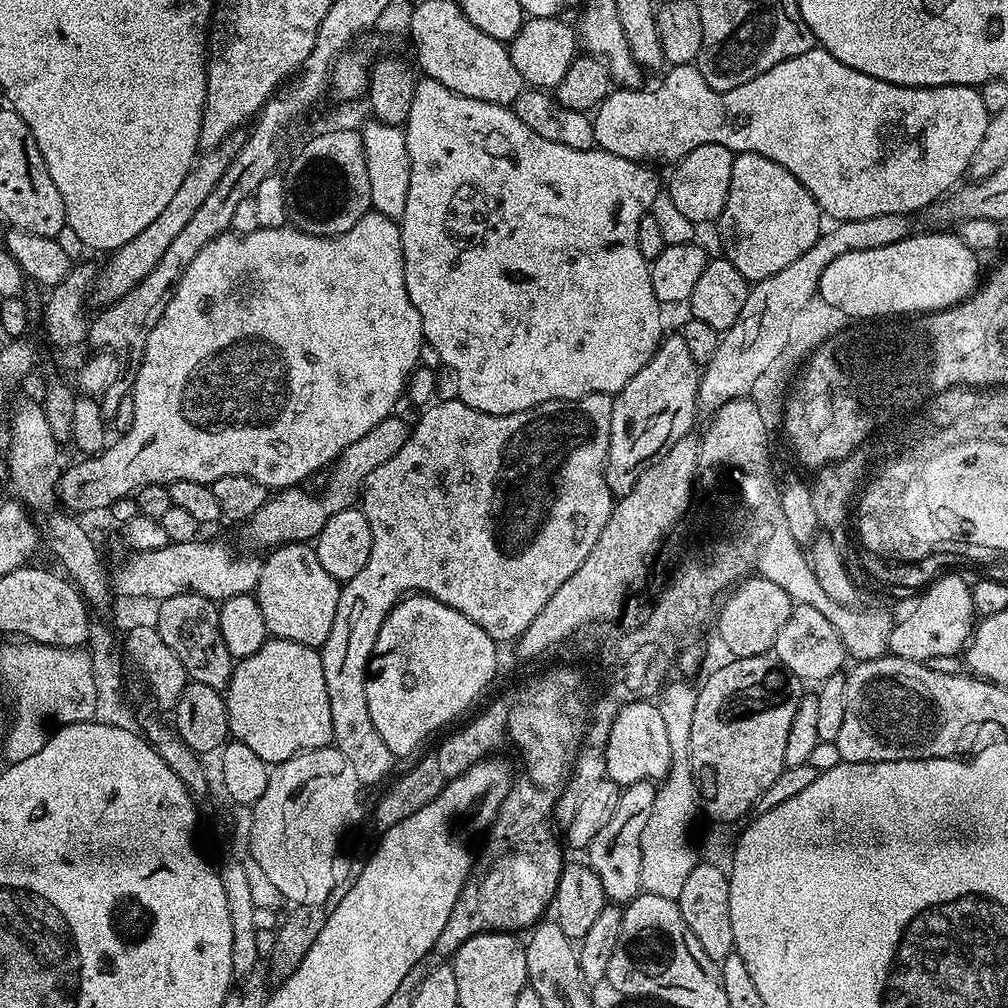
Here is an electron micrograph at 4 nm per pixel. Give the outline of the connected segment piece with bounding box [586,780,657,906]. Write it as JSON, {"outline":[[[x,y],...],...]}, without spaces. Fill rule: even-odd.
{"outline":[[[651,780],[621,787],[618,806],[614,806],[610,822],[606,822],[602,830],[598,830],[594,842],[586,850],[586,863],[596,872],[601,880],[602,890],[613,905],[623,906],[642,891],[642,830],[646,830],[650,810],[654,810],[656,789]]]}

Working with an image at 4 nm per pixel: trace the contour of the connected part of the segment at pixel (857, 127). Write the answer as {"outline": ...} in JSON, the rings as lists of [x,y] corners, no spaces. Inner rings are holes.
{"outline":[[[813,46],[806,54],[798,54],[798,58],[790,58],[786,62],[778,62],[770,70],[758,74],[758,78],[750,78],[742,86],[734,86],[734,90],[719,92],[714,90],[702,78],[695,63],[673,64],[667,69],[664,81],[653,92],[644,92],[635,88],[620,88],[608,93],[604,101],[594,109],[591,117],[595,147],[610,154],[618,154],[622,158],[630,158],[641,162],[653,162],[652,160],[672,160],[679,162],[690,150],[698,150],[698,146],[707,144],[721,144],[726,146],[734,154],[741,152],[753,152],[762,154],[762,158],[770,158],[770,162],[778,162],[814,198],[814,202],[820,208],[825,217],[833,216],[833,221],[857,220],[858,218],[874,218],[878,214],[902,214],[903,216],[915,214],[928,204],[933,204],[941,196],[953,191],[965,179],[970,162],[974,158],[974,150],[982,143],[982,134],[986,134],[986,126],[990,119],[990,113],[980,97],[979,87],[970,86],[934,86],[933,88],[907,88],[890,82],[882,82],[878,78],[870,78],[870,74],[862,74],[834,58],[825,48]]]}

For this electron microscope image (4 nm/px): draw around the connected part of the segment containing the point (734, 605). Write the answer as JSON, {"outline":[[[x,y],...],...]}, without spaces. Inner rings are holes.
{"outline":[[[752,574],[749,580],[742,581],[736,589],[733,587],[724,597],[724,605],[719,605],[718,615],[714,620],[715,635],[720,636],[722,642],[730,646],[730,650],[734,650],[736,657],[771,653],[778,638],[778,630],[786,626],[786,618],[790,618],[794,607],[786,590],[774,586],[774,582],[759,574]]]}

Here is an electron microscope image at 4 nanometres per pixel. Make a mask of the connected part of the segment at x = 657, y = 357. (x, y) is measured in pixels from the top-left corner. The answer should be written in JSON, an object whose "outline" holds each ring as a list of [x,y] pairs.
{"outline":[[[665,335],[650,362],[626,382],[621,392],[615,393],[610,414],[610,446],[604,463],[606,486],[610,486],[613,497],[630,494],[643,472],[670,446],[693,431],[701,375],[701,365],[690,358],[683,335]]]}

